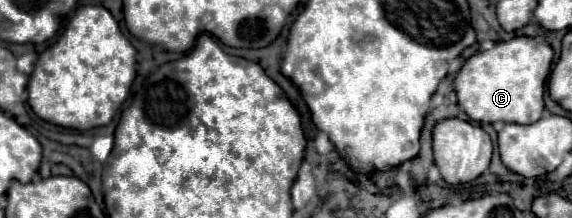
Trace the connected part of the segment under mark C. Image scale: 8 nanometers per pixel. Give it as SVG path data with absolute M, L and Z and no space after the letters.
M516 36L508 42L498 42L492 50L470 56L454 80L454 90L456 90L460 108L476 122L488 122L488 124L492 122L518 122L518 124L536 122L544 110L544 86L550 74L552 56L554 52L542 36L534 36L534 38Z

